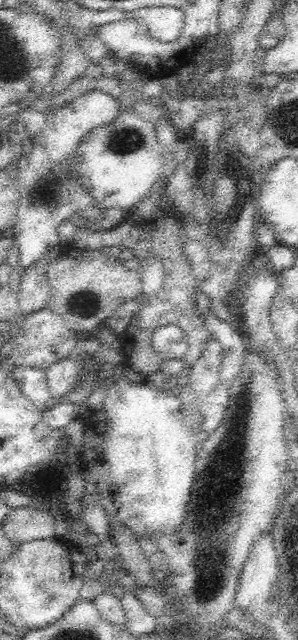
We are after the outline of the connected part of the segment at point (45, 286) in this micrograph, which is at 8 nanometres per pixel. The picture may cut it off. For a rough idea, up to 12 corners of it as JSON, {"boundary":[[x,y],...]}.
{"boundary":[[43,265],[22,272],[17,292],[20,312],[43,309],[52,287]]}

